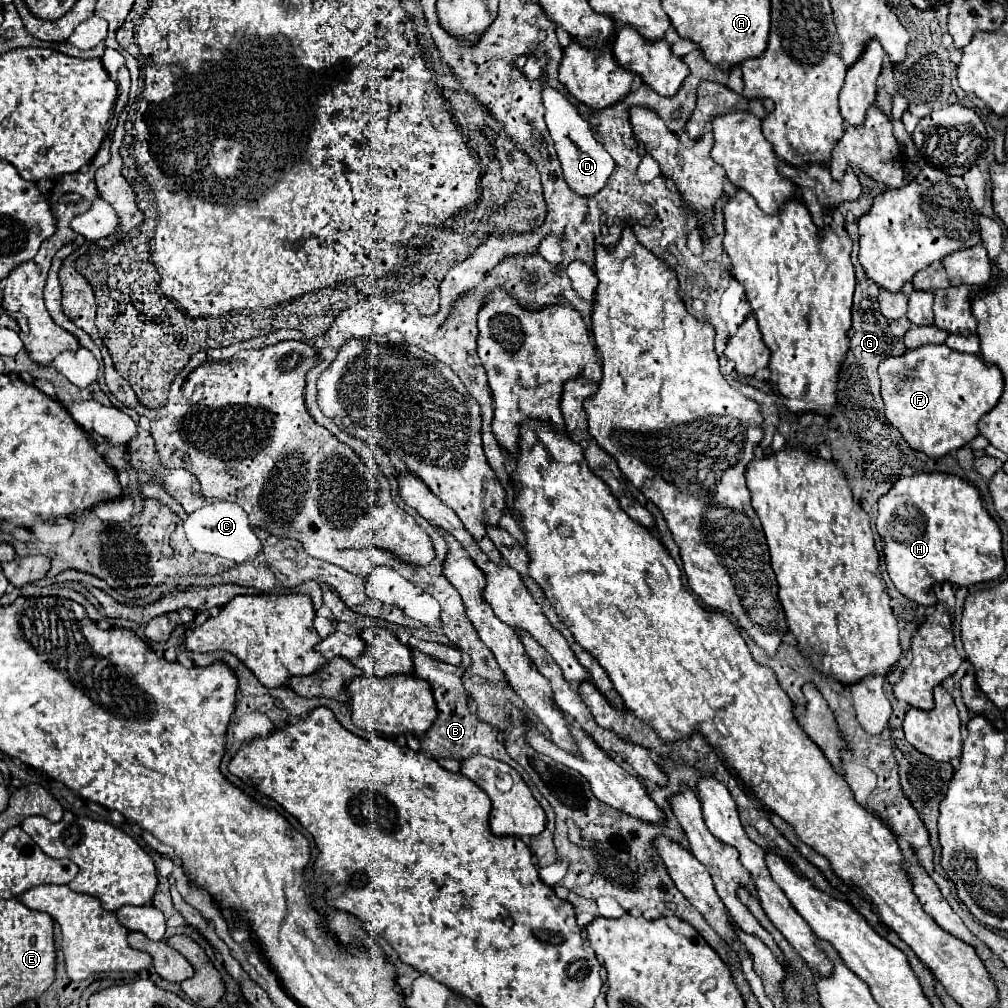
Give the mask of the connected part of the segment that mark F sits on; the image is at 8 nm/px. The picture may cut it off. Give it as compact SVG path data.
M945 344L921 346L917 350L907 350L903 356L887 358L879 364L879 378L881 398L885 402L885 410L889 410L885 414L887 420L903 434L903 438L913 450L925 452L931 458L941 458L969 444L979 434L979 418L991 408L995 408L1003 392L1003 376L999 368L987 366L977 354L961 354L947 348Z

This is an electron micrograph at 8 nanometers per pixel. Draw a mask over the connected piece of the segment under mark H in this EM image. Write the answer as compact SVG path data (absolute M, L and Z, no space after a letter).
M929 472L911 478L901 478L887 494L879 498L877 532L883 538L883 552L889 578L903 596L917 604L935 604L935 592L931 590L935 582L971 586L999 578L1005 568L1001 550L1001 530L987 512L979 490L951 474Z

